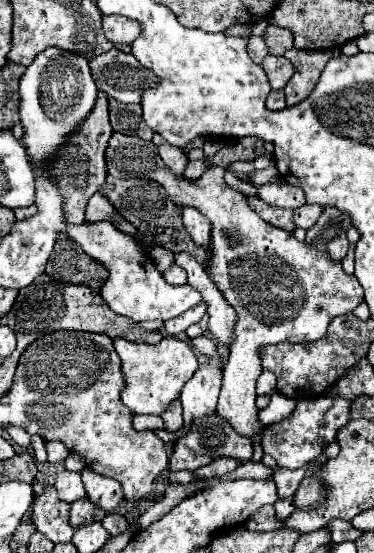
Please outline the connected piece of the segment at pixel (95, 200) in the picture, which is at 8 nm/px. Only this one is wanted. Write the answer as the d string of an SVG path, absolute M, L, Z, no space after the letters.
M96 192L90 200L88 200L88 206L86 206L86 220L90 222L96 222L96 220L110 220L116 224L116 228L120 228L122 232L128 232L132 236L136 236L136 228L128 222L128 220L122 220L124 216L112 206L112 202L108 202L108 198L102 194L102 192Z

